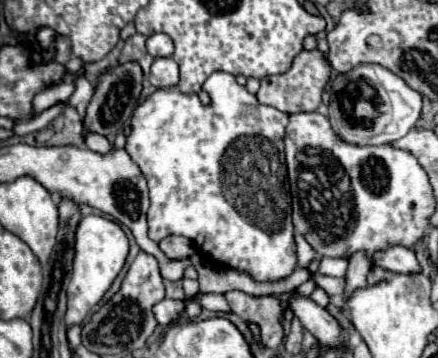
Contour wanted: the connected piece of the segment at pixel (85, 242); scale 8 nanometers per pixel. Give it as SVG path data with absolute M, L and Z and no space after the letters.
M85 215L81 217L77 231L75 231L75 261L73 261L73 277L67 287L67 313L65 313L65 327L83 325L87 313L103 299L115 277L125 265L129 253L129 241L125 231L115 223L99 215Z

